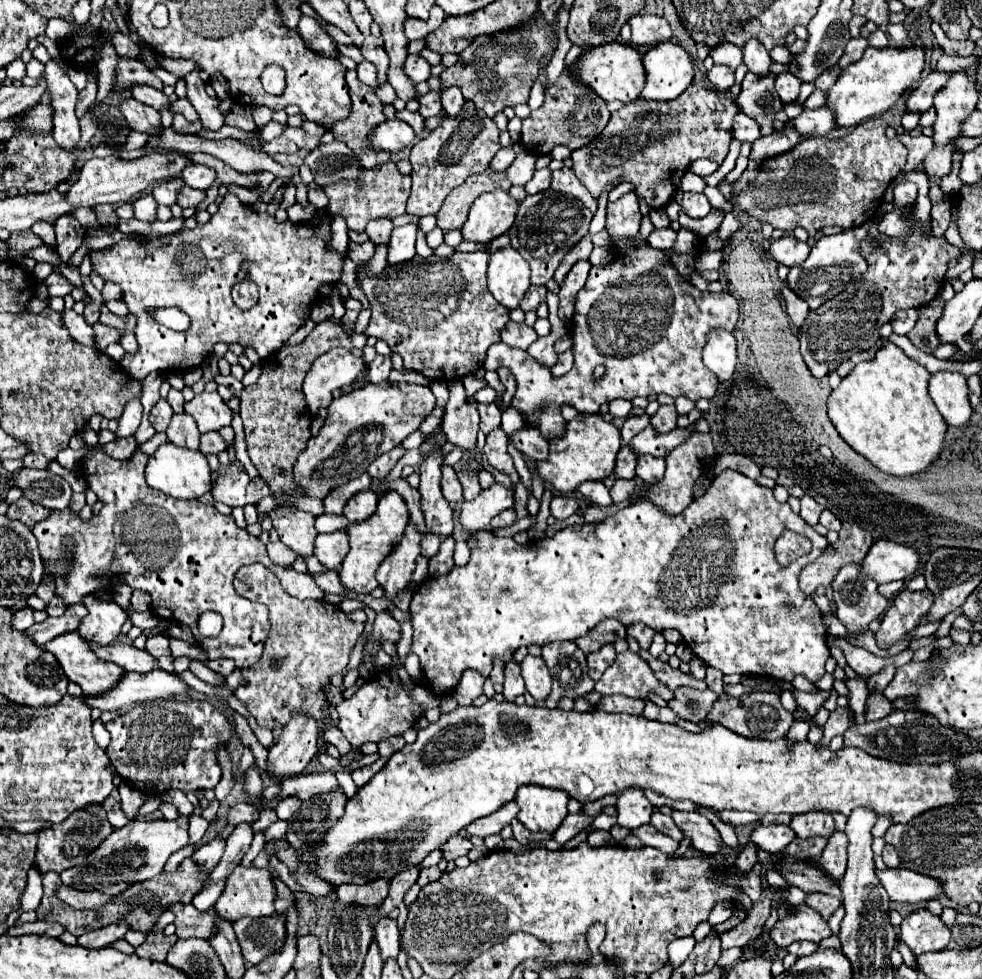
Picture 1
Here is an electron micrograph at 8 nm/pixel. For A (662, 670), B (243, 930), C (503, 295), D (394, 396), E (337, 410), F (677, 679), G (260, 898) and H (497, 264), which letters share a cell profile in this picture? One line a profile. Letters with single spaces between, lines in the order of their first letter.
A F
B
C H
D E
G

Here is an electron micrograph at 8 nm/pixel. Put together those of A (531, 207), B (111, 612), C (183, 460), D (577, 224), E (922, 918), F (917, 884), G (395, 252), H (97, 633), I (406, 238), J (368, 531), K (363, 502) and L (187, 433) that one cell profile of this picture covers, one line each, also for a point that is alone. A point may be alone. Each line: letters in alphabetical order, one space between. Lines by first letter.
A D
B H
C
E
F
G I
J
K
L

